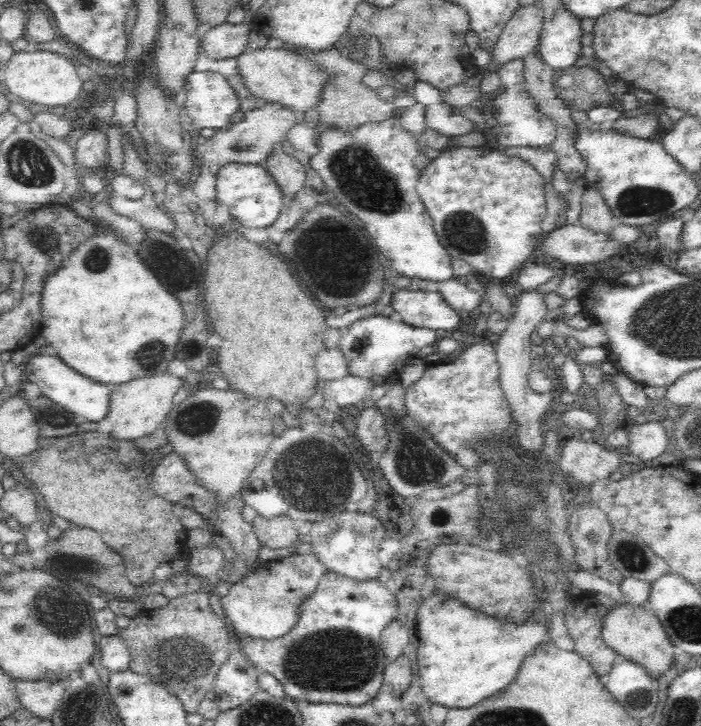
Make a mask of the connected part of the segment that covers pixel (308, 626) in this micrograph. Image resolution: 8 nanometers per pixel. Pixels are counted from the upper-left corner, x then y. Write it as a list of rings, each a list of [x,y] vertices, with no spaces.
[[[326,572],[319,580],[312,600],[306,602],[300,623],[290,634],[276,640],[253,638],[249,645],[242,641],[244,651],[250,661],[265,672],[272,673],[284,687],[286,696],[298,698],[296,702],[305,701],[334,704],[358,704],[372,700],[382,680],[383,666],[386,663],[381,647],[380,634],[396,620],[398,601],[386,590],[380,581],[358,581],[345,576]]]

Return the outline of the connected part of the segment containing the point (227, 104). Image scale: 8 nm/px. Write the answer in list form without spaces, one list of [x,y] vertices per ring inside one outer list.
[[[192,71],[186,78],[183,94],[185,95],[185,112],[192,118],[192,122],[200,129],[212,128],[214,132],[230,126],[232,116],[242,106],[240,95],[236,93],[228,79],[216,71]]]

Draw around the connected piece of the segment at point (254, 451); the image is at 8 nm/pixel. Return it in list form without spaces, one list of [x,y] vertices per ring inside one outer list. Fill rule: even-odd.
[[[216,388],[199,389],[189,394],[185,401],[174,406],[167,420],[166,435],[188,465],[196,471],[199,478],[209,484],[222,497],[233,492],[241,492],[244,482],[250,477],[254,467],[264,458],[269,442],[273,437],[271,413],[262,399],[242,391],[242,389],[218,390]]]

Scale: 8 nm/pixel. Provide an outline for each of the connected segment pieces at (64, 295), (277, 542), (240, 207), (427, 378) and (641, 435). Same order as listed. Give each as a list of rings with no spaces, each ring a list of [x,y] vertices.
[[[76,201],[72,206],[82,217],[88,220],[88,222],[91,222],[93,231],[83,239],[80,239],[79,243],[62,259],[61,265],[42,281],[40,334],[45,337],[49,346],[56,348],[58,358],[64,361],[65,364],[68,364],[68,366],[74,368],[74,370],[80,372],[80,374],[87,378],[109,386],[122,384],[122,382],[128,382],[128,380],[134,380],[134,378],[150,376],[150,374],[154,374],[154,372],[158,372],[158,370],[167,370],[167,365],[174,359],[174,354],[176,354],[176,346],[178,345],[181,330],[184,326],[184,313],[182,306],[180,306],[180,300],[176,298],[174,293],[170,292],[168,287],[160,282],[160,278],[154,274],[154,269],[152,269],[150,261],[144,257],[144,254],[141,254],[137,246],[130,244],[128,238],[124,238],[122,232],[118,232],[112,224],[108,224],[106,220],[102,220],[102,218],[96,216],[96,212],[92,210],[92,204]]]
[[[260,513],[251,522],[258,540],[269,548],[284,548],[298,542],[298,531],[293,518],[284,513],[266,517]]]
[[[229,162],[218,172],[218,199],[229,206],[230,214],[236,225],[248,228],[270,227],[282,212],[285,203],[284,191],[274,175],[262,166],[262,163]]]
[[[484,339],[463,350],[452,360],[446,360],[436,366],[428,365],[423,377],[404,391],[410,411],[417,417],[417,420],[428,425],[430,431],[436,435],[436,439],[452,453],[456,453],[464,447],[466,442],[474,445],[498,438],[497,435],[504,432],[509,422],[512,421],[510,408],[503,397],[498,376],[499,369],[494,348],[490,346],[488,340]]]
[[[650,420],[643,425],[635,425],[628,433],[630,444],[625,451],[637,456],[642,461],[652,461],[667,451],[672,450],[668,445],[669,428],[658,420]]]

